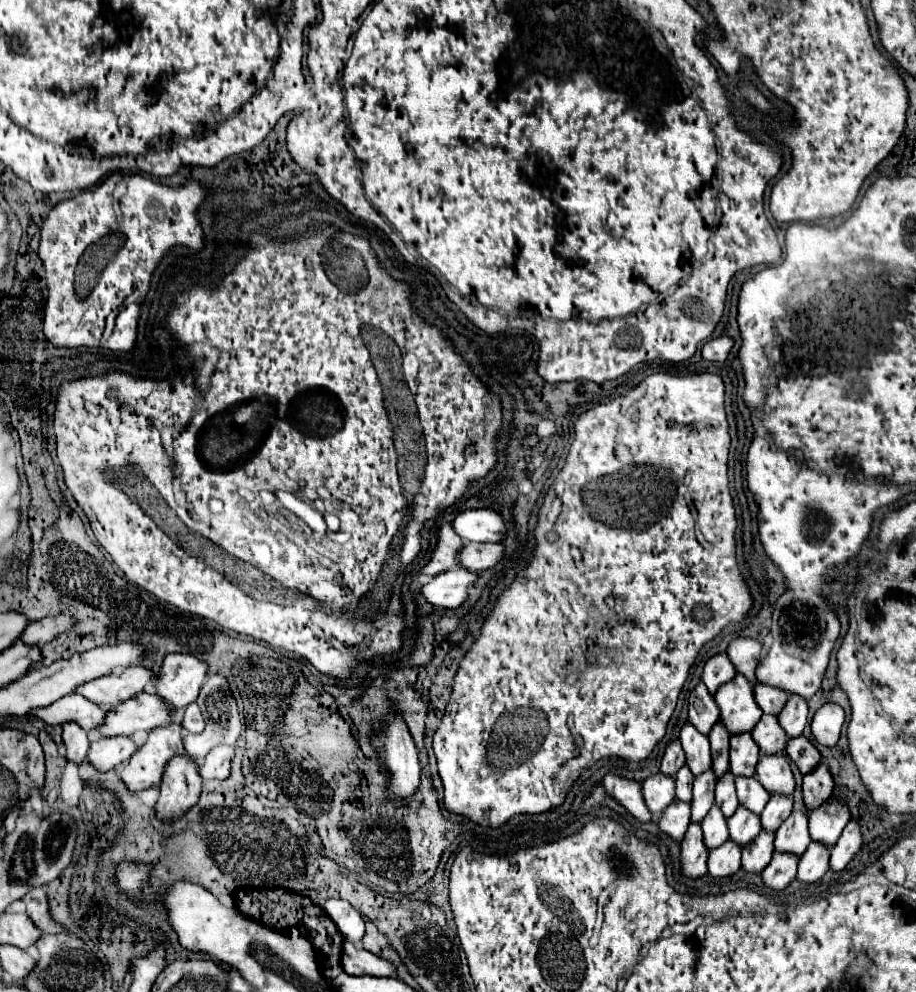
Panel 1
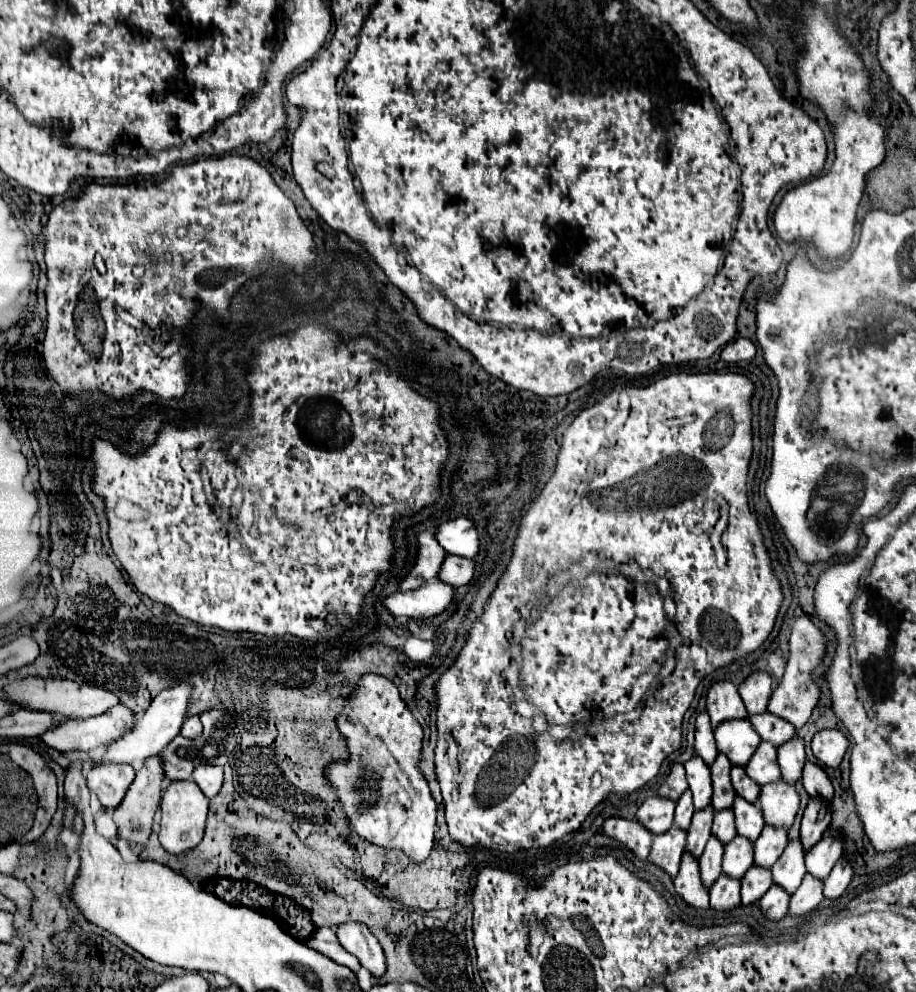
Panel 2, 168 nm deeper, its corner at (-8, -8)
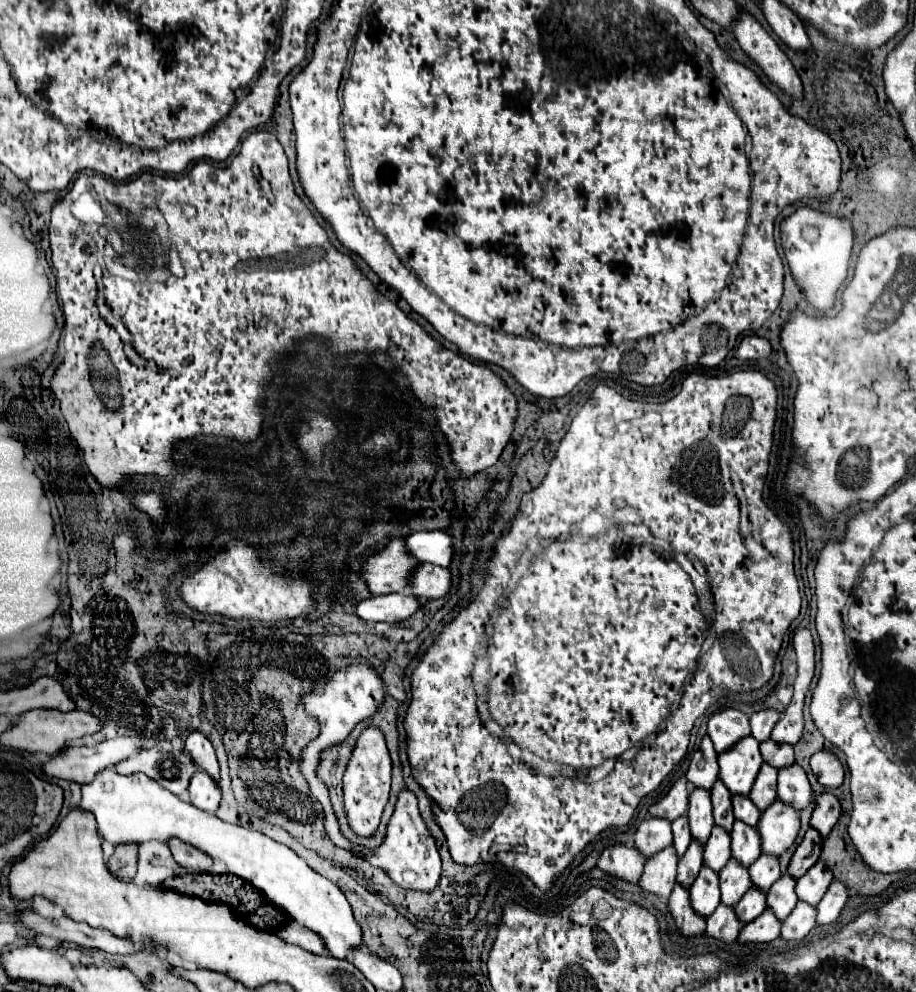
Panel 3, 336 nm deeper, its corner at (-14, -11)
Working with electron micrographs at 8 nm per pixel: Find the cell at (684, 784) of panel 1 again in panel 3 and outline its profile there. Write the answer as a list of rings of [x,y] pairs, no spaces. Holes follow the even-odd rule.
[[[687,816],[677,818],[671,826],[673,826],[673,846],[675,846],[677,856],[681,858],[681,854],[687,850],[691,842],[691,834],[687,834]]]

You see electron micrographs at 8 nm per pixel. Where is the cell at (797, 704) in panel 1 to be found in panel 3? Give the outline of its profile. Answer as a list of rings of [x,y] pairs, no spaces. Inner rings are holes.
[[[793,764],[791,768],[783,768],[777,778],[777,800],[783,804],[793,806],[795,810],[805,810],[811,800],[813,792],[803,768]]]

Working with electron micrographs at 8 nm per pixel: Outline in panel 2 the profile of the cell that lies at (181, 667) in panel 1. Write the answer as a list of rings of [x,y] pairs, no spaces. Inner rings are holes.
[[[183,681],[183,683],[175,683],[167,689],[163,689],[149,705],[149,709],[137,719],[133,731],[129,731],[129,735],[123,735],[123,739],[119,739],[117,743],[109,745],[109,751],[99,759],[99,761],[109,761],[109,763],[129,763],[131,767],[139,769],[141,763],[151,757],[161,753],[169,741],[173,741],[179,731],[181,725],[187,717],[187,709],[189,709],[189,701],[191,701],[191,693],[193,693],[193,685]]]

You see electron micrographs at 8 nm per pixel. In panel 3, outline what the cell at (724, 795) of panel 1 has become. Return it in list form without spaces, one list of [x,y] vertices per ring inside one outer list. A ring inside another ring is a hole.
[[[715,826],[703,852],[703,866],[711,868],[713,872],[719,872],[731,858],[729,844],[731,844],[731,836],[725,830],[719,830]]]

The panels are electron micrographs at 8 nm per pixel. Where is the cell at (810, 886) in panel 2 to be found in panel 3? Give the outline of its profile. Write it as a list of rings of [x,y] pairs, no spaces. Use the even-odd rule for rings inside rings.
[[[797,902],[793,912],[781,924],[781,938],[803,940],[813,926],[815,926],[815,908],[807,906],[807,902]]]

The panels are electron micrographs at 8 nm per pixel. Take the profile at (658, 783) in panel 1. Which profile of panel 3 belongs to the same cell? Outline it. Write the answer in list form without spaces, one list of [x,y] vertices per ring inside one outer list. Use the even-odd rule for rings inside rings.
[[[647,818],[639,824],[635,834],[635,848],[641,852],[643,858],[651,858],[671,844],[671,822],[667,822],[665,818]]]

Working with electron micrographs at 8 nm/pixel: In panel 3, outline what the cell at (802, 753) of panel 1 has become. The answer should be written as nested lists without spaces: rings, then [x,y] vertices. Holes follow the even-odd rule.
[[[821,794],[815,800],[817,800],[817,808],[813,810],[811,828],[815,828],[823,838],[827,838],[839,820],[841,806],[833,794]]]

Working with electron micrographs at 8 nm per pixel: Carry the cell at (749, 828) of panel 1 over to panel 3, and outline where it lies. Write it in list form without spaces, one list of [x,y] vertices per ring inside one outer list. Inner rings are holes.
[[[727,862],[727,866],[719,872],[719,886],[721,886],[721,902],[725,906],[735,906],[743,894],[751,888],[747,882],[747,870],[743,866],[735,866],[735,862]]]

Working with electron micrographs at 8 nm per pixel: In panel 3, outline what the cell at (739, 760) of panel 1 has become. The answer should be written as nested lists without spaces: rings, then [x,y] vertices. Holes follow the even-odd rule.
[[[733,798],[733,814],[737,820],[755,826],[759,822],[759,810],[755,810],[755,804],[749,802],[749,798]]]

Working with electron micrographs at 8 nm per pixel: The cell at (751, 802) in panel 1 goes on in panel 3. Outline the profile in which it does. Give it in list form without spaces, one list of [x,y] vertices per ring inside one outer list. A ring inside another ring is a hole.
[[[735,822],[731,830],[731,858],[737,860],[741,866],[749,868],[761,856],[759,838],[755,838],[755,828]]]

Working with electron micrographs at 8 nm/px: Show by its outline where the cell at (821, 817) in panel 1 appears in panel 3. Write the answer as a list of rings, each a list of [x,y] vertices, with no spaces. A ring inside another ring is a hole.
[[[817,862],[803,878],[797,880],[797,886],[795,886],[797,900],[817,906],[831,882],[833,882],[833,878],[831,878],[831,874],[827,874],[827,868],[823,866],[823,862]]]

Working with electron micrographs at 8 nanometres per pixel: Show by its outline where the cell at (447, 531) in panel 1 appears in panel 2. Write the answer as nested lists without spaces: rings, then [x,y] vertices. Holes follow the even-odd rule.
[[[421,531],[417,535],[419,539],[419,557],[417,557],[417,565],[411,569],[411,573],[403,579],[401,589],[417,589],[427,581],[435,581],[439,577],[441,565],[447,557],[445,549],[439,545],[439,541],[435,539],[433,531]]]

